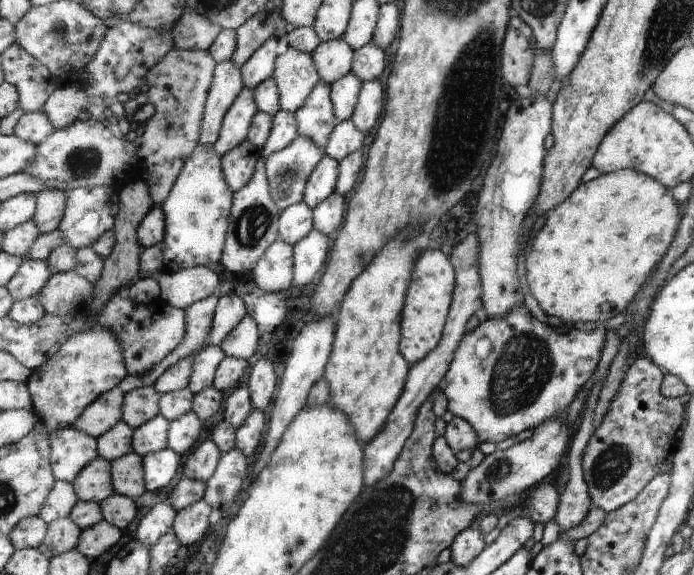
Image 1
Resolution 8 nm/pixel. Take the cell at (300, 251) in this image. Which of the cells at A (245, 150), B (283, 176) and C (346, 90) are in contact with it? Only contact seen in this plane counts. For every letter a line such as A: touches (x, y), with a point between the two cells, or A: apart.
A: apart
B: apart
C: apart

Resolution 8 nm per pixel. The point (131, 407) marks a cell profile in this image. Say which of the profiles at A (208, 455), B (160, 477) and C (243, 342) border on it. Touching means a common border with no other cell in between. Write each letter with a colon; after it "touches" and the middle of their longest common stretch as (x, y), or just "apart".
A: apart
B: apart
C: apart

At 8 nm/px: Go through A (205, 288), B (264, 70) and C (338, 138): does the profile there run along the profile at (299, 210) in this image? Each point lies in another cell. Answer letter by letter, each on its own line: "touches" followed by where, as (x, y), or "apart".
A: apart
B: apart
C: apart

